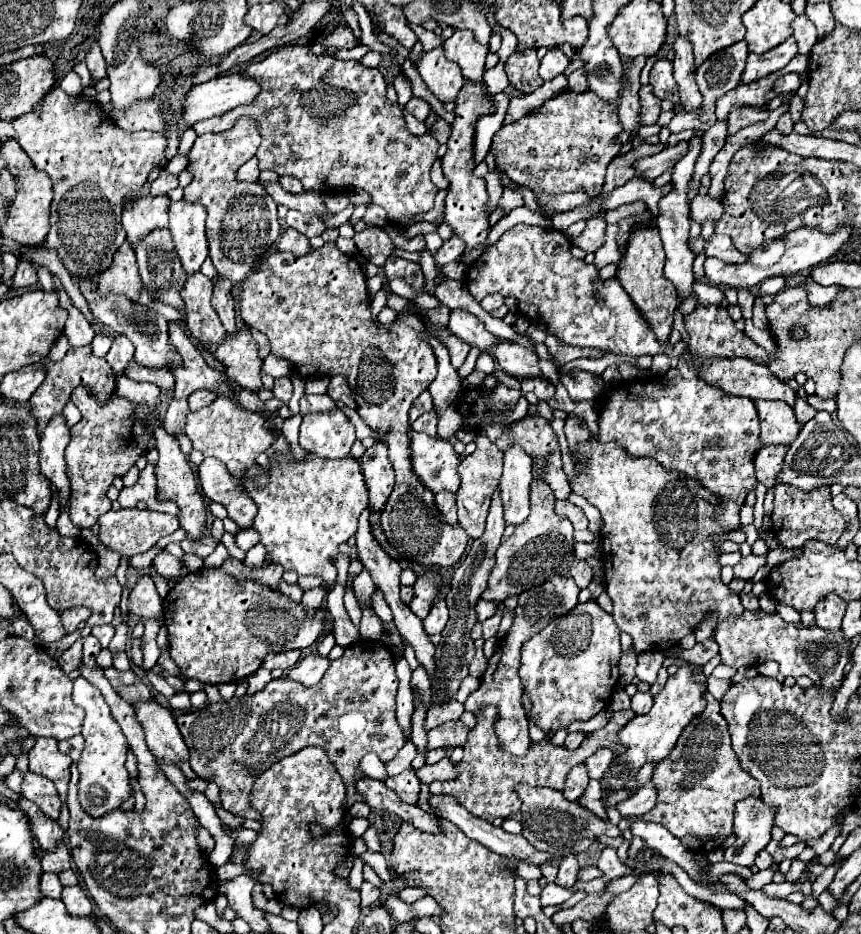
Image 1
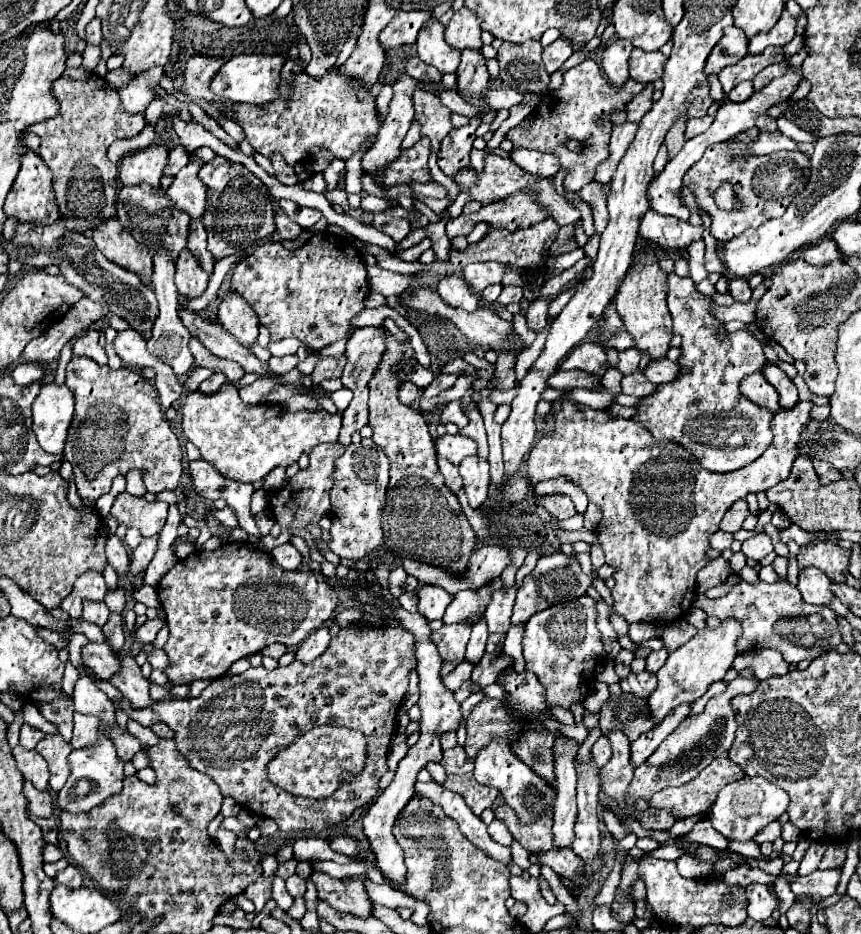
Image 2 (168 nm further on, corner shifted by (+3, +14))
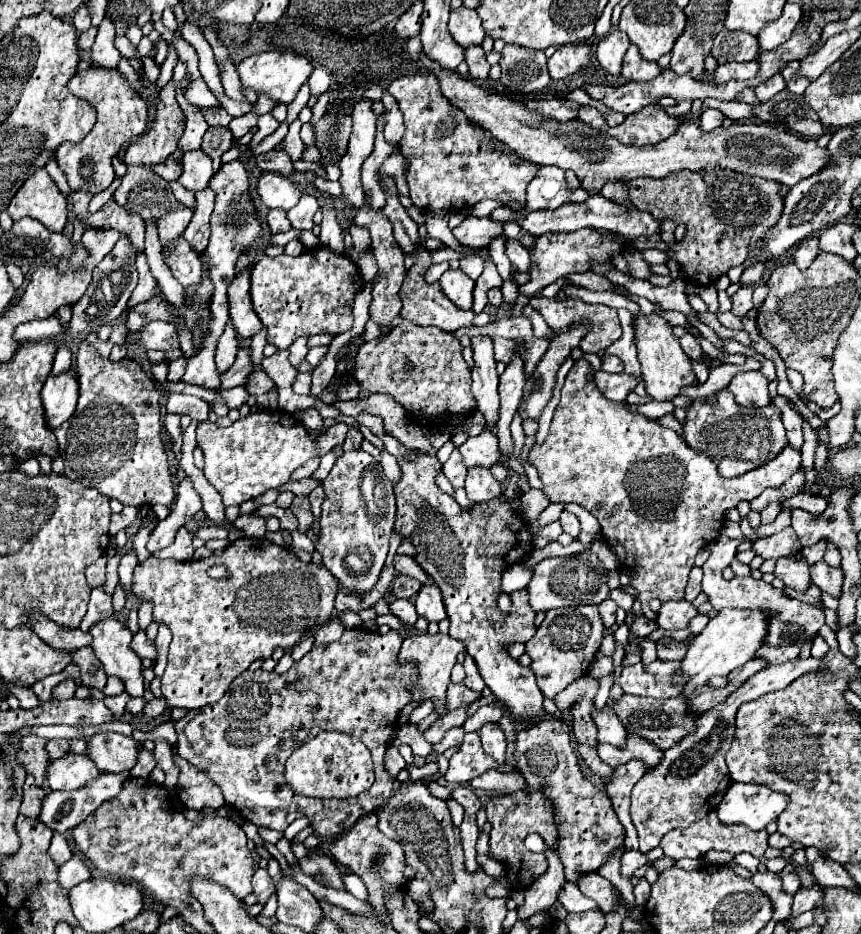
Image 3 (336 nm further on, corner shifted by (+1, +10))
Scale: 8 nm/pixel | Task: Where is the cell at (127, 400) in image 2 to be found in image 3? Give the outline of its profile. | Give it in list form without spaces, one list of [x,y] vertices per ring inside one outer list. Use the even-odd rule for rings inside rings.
[[[82,342],[76,352],[76,378],[80,384],[76,412],[54,432],[66,476],[86,488],[96,488],[108,498],[118,498],[128,506],[140,506],[140,498],[144,498],[142,502],[148,506],[164,504],[166,508],[172,508],[176,496],[174,474],[170,468],[170,450],[162,438],[160,392],[156,390],[154,380],[136,360],[122,358],[120,362],[110,362],[108,358],[102,358],[92,346],[88,346],[88,342]]]

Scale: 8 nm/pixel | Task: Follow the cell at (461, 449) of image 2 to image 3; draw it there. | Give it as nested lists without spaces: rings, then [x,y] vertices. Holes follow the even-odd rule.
[[[484,430],[480,436],[468,438],[458,452],[462,454],[462,460],[468,468],[472,466],[492,466],[498,462],[498,440],[494,434]]]

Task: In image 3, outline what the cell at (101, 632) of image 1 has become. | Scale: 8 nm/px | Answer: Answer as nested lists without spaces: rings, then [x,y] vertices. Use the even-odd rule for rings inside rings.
[[[94,588],[90,594],[86,616],[80,624],[80,630],[88,632],[90,626],[94,626],[94,622],[100,622],[102,618],[108,618],[108,616],[112,616],[112,596],[106,594],[104,588]]]

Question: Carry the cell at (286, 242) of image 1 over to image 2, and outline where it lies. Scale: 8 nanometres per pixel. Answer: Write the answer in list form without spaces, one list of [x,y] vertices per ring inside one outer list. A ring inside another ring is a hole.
[[[276,210],[274,212],[274,222],[276,222],[276,226],[278,226],[278,236],[280,238],[284,238],[284,240],[292,240],[292,238],[296,238],[298,234],[300,234],[300,226],[296,226],[296,222],[292,222],[282,210]]]

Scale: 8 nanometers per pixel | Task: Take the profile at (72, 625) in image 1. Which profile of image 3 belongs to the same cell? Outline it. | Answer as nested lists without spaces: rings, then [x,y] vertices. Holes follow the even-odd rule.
[[[104,556],[86,568],[86,580],[88,580],[90,588],[104,586],[104,570],[106,570],[106,558]]]

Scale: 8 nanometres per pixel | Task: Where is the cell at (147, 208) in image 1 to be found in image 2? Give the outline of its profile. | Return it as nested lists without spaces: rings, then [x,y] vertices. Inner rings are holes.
[[[160,140],[144,150],[130,152],[120,160],[120,180],[126,186],[146,182],[154,188],[160,188],[162,170],[168,162],[166,140]]]

